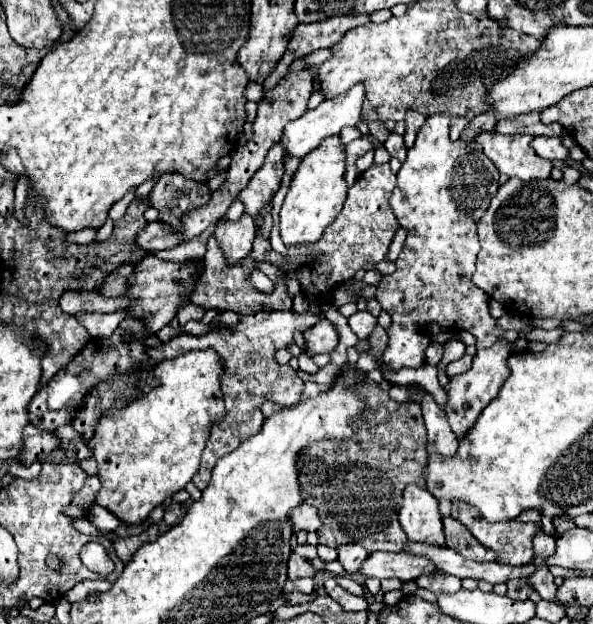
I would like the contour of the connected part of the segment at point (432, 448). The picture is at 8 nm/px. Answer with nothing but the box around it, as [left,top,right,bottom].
[422,395,458,457]

